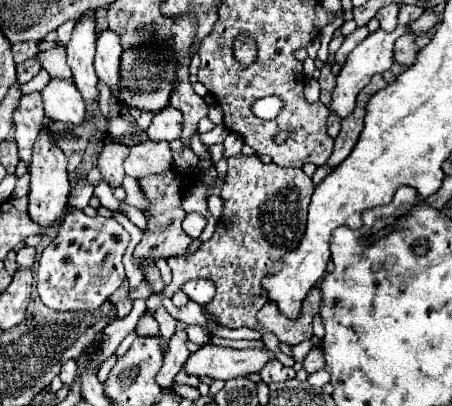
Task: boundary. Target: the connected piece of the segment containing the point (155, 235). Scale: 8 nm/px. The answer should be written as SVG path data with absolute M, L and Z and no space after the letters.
M174 171L162 173L162 177L146 177L138 181L144 195L150 199L150 211L146 213L148 219L148 229L144 231L142 241L138 243L134 257L138 263L144 259L158 261L158 259L168 259L172 255L184 255L192 239L182 231L182 219L184 219L184 209L182 209L182 189L184 189L184 179L176 175Z

